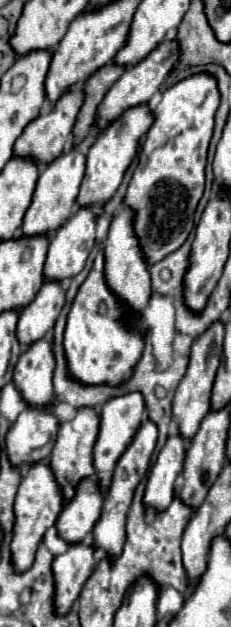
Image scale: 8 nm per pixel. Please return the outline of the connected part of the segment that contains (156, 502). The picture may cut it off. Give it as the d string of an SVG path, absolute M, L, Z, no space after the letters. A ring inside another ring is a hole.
M179 435L169 437L157 457L157 463L149 471L149 481L143 497L147 509L161 513L171 505L173 485L177 475L181 473L183 459L185 459L185 441Z

